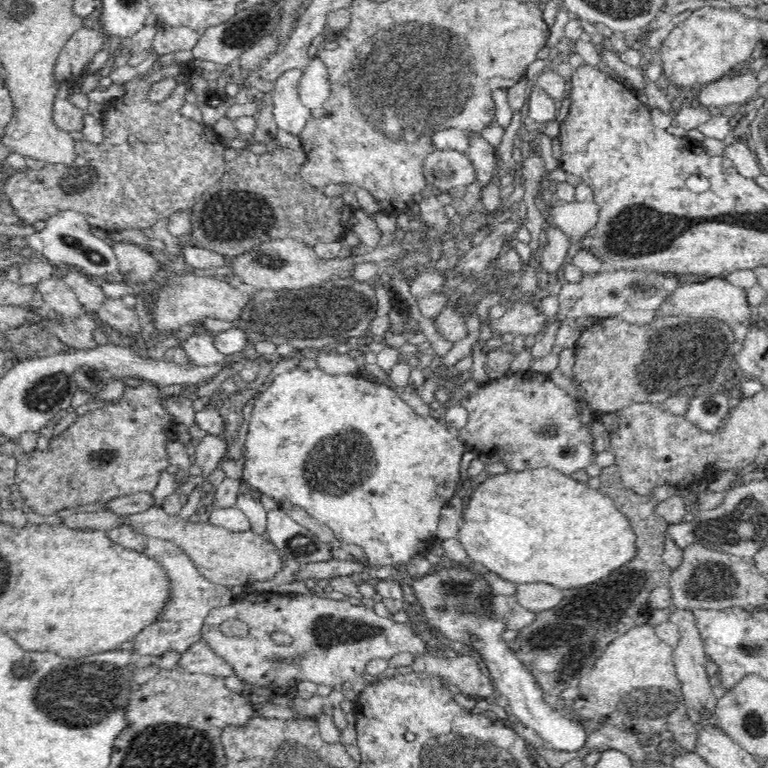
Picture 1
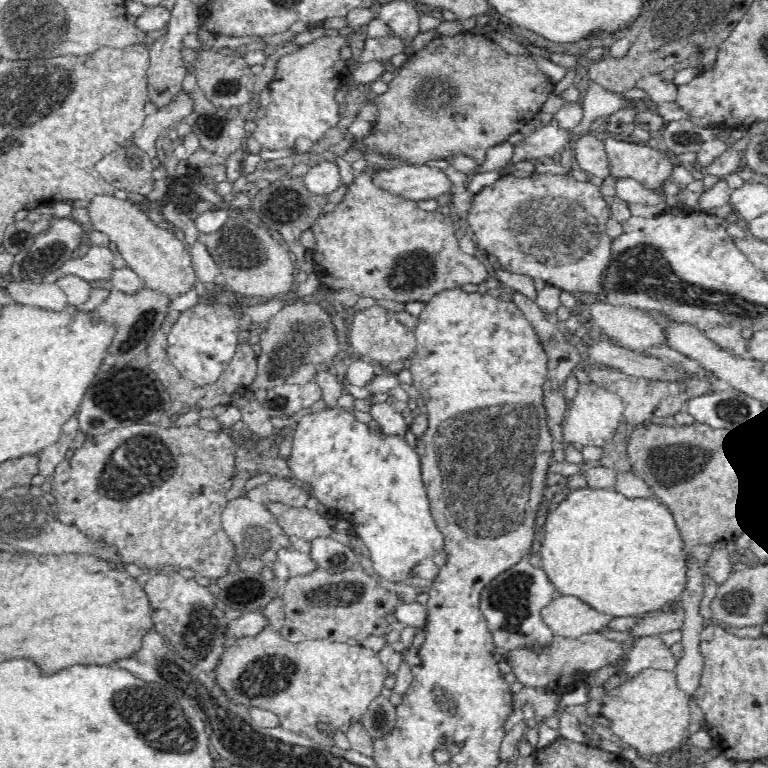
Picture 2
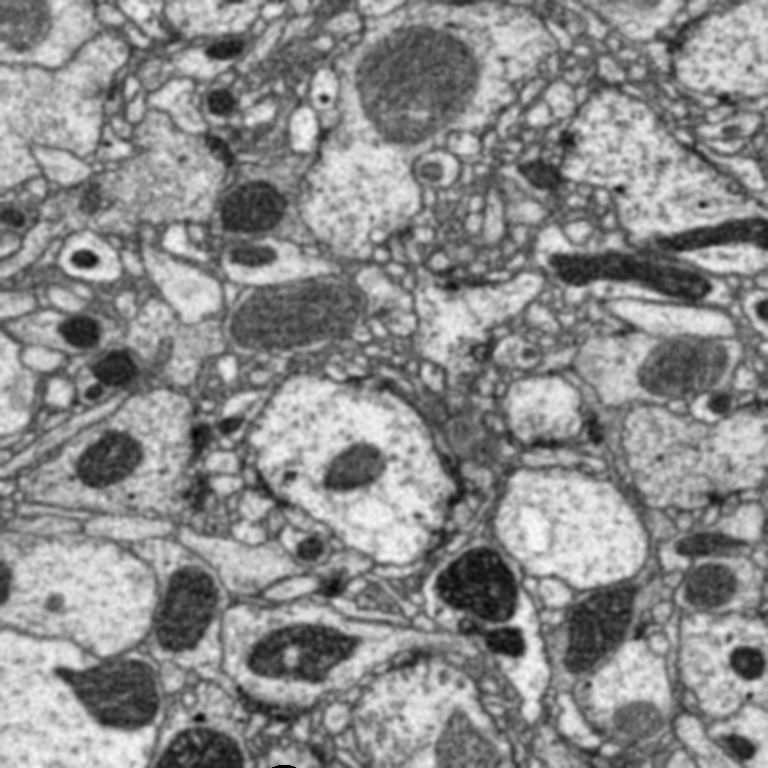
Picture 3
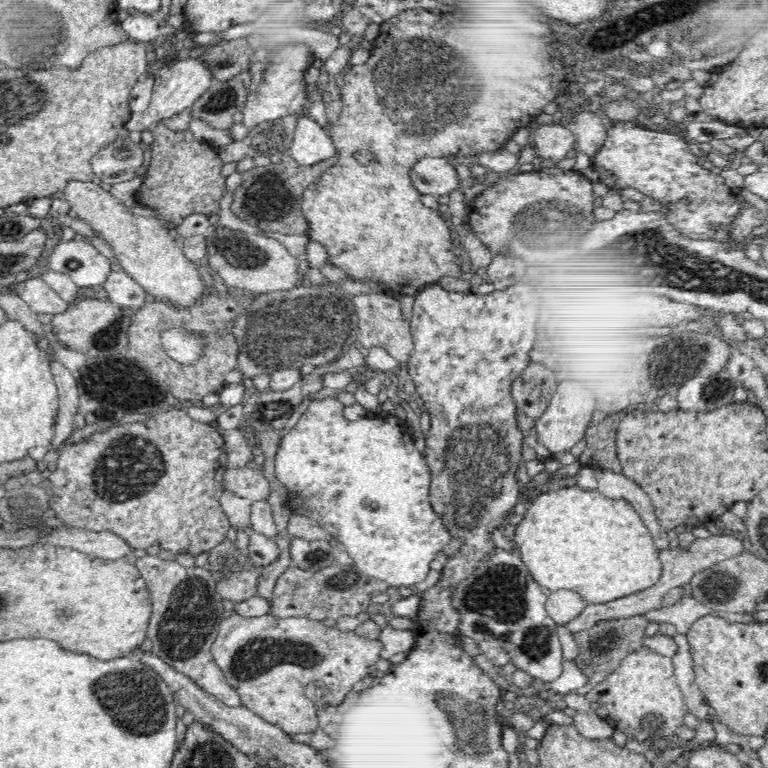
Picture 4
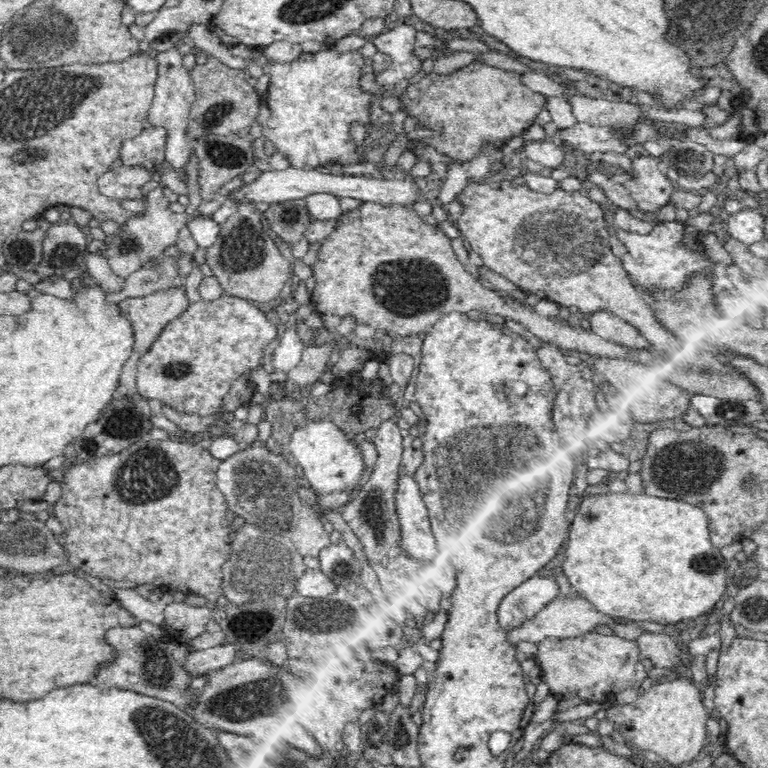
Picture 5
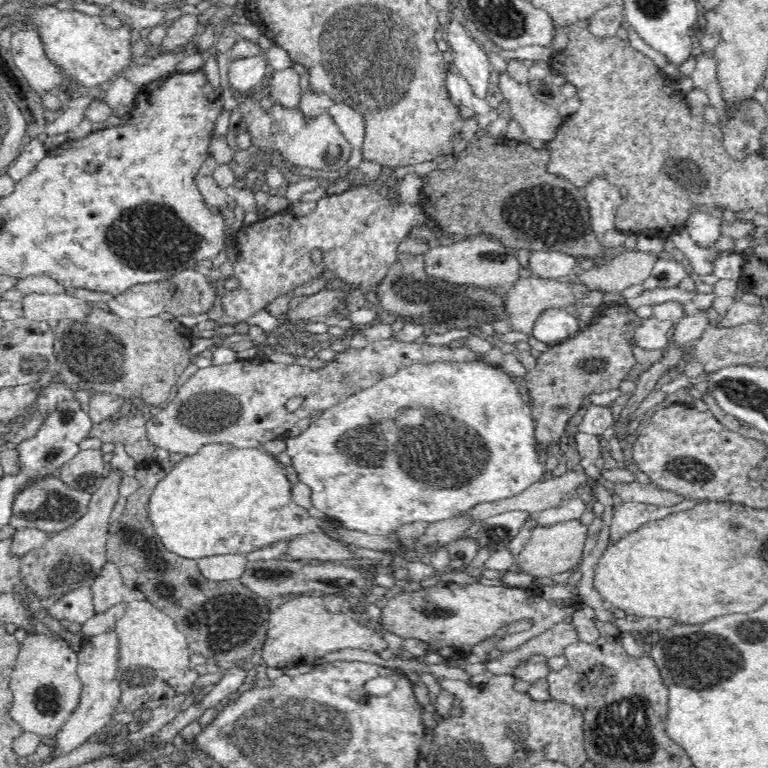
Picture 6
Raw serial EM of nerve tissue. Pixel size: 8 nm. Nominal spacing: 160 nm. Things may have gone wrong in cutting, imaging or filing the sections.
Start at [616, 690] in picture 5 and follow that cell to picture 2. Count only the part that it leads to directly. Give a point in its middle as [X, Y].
[559, 669]

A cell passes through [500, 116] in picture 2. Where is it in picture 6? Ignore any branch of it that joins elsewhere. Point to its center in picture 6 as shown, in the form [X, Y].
[371, 26]

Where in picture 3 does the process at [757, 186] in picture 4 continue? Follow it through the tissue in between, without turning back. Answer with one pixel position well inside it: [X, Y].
[750, 171]

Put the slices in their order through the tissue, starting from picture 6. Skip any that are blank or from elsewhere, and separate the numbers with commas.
6, 1, 3, 4, 2, 5

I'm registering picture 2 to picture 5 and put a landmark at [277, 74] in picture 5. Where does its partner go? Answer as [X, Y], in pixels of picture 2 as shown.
[283, 68]

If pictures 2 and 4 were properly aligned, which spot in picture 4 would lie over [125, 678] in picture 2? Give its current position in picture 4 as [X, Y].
[124, 675]

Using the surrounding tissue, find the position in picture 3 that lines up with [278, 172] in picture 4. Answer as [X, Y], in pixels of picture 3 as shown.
[282, 180]

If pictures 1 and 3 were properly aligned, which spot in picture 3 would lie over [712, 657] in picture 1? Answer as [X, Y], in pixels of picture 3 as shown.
[690, 660]

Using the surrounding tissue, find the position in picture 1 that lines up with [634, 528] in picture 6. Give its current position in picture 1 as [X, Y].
[137, 538]

